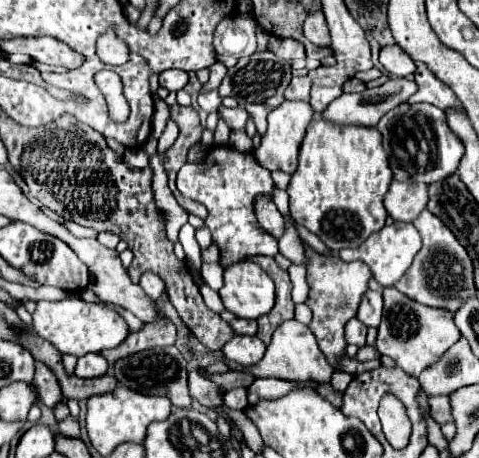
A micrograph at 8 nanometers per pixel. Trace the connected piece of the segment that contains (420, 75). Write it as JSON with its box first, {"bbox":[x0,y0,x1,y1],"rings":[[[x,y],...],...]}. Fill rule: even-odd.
{"bbox":[408,64,462,112],"rings":[[[418,64],[418,70],[414,74],[416,78],[416,84],[418,84],[418,92],[408,100],[410,104],[414,102],[428,102],[428,104],[434,104],[438,108],[442,108],[444,112],[446,110],[462,110],[462,104],[458,104],[454,92],[444,86],[440,80],[436,80],[436,76],[432,76],[430,70],[426,70],[426,66]]]}

